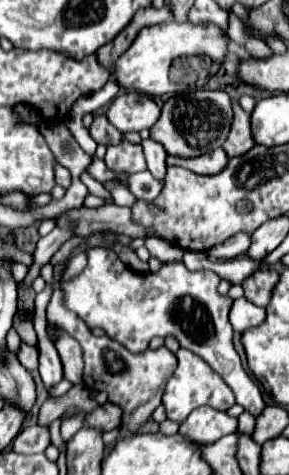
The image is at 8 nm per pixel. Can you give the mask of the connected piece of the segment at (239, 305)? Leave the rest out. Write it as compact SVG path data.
M245 297L233 301L231 311L229 311L229 321L231 321L231 327L235 331L243 333L245 329L259 325L263 319L265 319L265 309L263 307L257 307L257 305L249 303Z

